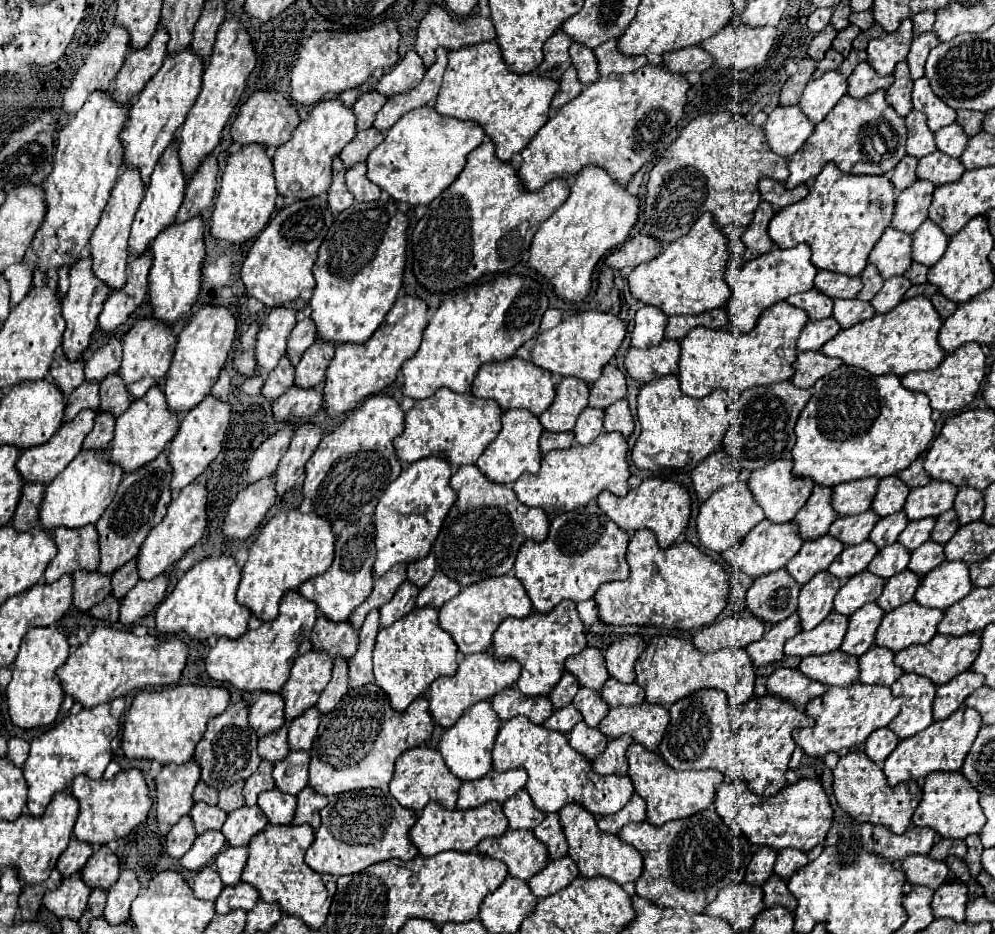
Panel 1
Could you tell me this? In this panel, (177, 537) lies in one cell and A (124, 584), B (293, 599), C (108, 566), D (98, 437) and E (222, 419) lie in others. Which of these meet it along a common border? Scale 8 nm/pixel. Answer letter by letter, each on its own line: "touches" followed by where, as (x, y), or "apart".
A: touches (136, 567)
B: apart
C: touches (156, 525)
D: apart
E: touches (185, 486)

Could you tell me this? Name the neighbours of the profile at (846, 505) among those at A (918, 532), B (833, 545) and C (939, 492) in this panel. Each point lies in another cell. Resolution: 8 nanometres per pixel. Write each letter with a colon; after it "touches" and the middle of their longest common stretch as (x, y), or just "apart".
A: apart
B: apart
C: apart

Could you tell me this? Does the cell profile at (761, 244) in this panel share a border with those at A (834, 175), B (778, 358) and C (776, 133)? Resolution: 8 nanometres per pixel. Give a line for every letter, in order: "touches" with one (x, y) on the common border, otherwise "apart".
A: touches (768, 229)
B: apart
C: apart

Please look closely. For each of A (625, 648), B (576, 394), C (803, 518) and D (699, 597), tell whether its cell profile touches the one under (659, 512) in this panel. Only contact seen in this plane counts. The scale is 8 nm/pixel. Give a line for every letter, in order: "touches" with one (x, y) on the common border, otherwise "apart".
A: apart
B: apart
C: apart
D: touches (655, 537)

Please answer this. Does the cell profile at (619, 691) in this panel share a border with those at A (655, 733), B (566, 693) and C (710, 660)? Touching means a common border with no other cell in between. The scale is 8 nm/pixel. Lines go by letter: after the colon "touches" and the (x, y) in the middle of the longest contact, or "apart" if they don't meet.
A: touches (627, 704)
B: apart
C: touches (642, 688)

